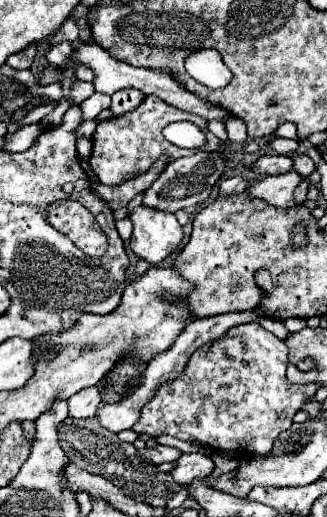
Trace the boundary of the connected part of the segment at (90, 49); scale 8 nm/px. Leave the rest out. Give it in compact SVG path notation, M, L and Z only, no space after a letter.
M82 44L80 48L74 50L72 58L74 62L78 64L86 64L94 70L96 78L94 78L94 86L96 86L96 92L104 92L104 94L114 94L116 90L122 90L122 88L138 88L146 94L156 94L158 98L162 98L164 102L180 108L180 110L186 110L186 112L192 112L192 114L198 114L206 120L212 120L212 118L218 118L218 120L226 120L230 114L228 110L222 110L222 106L216 106L216 104L210 104L210 102L204 102L200 100L198 96L194 96L192 92L188 92L186 88L182 88L182 84L178 84L170 72L158 72L158 70L148 70L148 68L136 68L136 66L130 66L122 60L116 60L112 58L106 50L102 50L102 46L98 44Z

